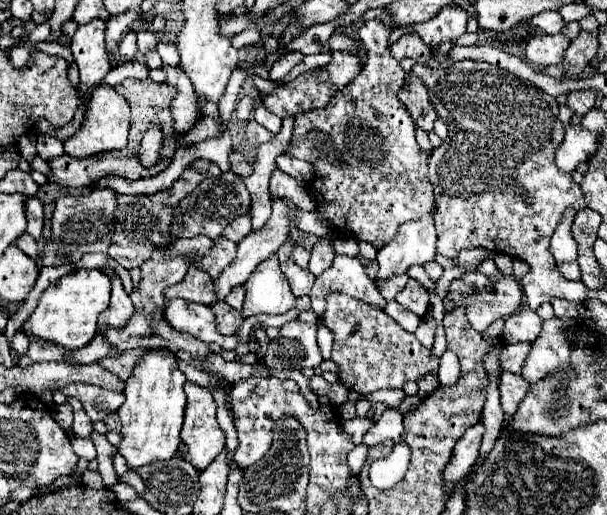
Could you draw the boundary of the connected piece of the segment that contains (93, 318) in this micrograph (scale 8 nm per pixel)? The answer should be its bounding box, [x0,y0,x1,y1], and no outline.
[25,270,111,350]

